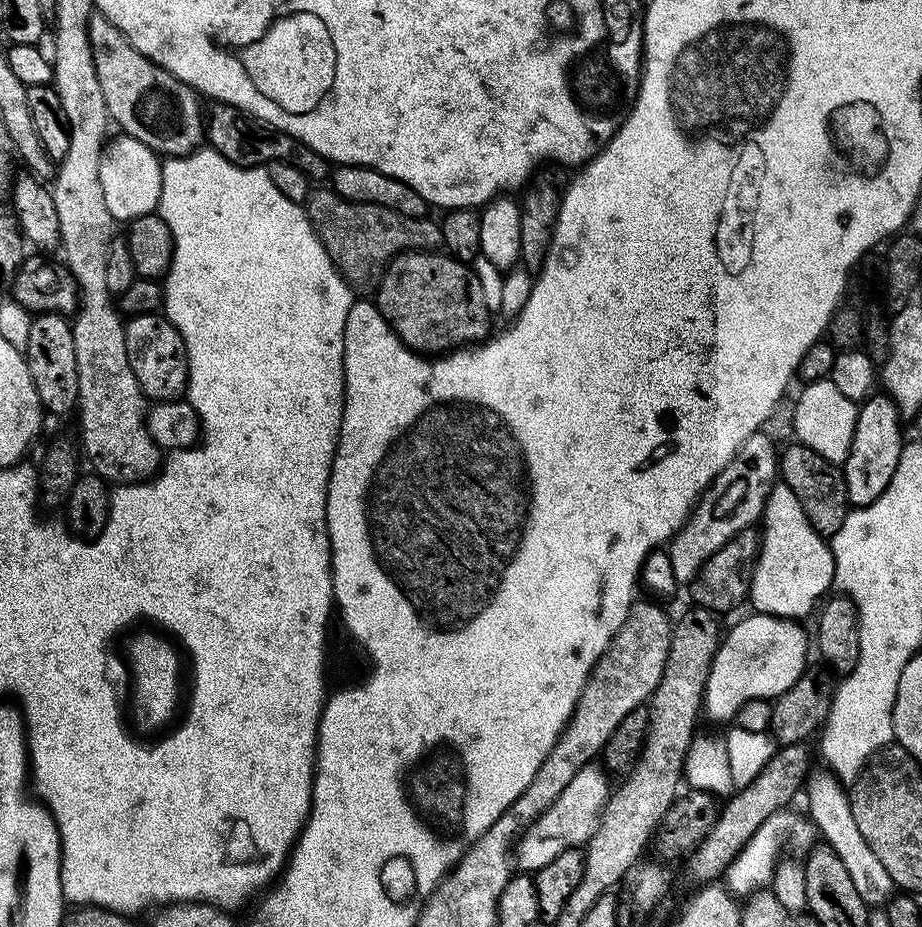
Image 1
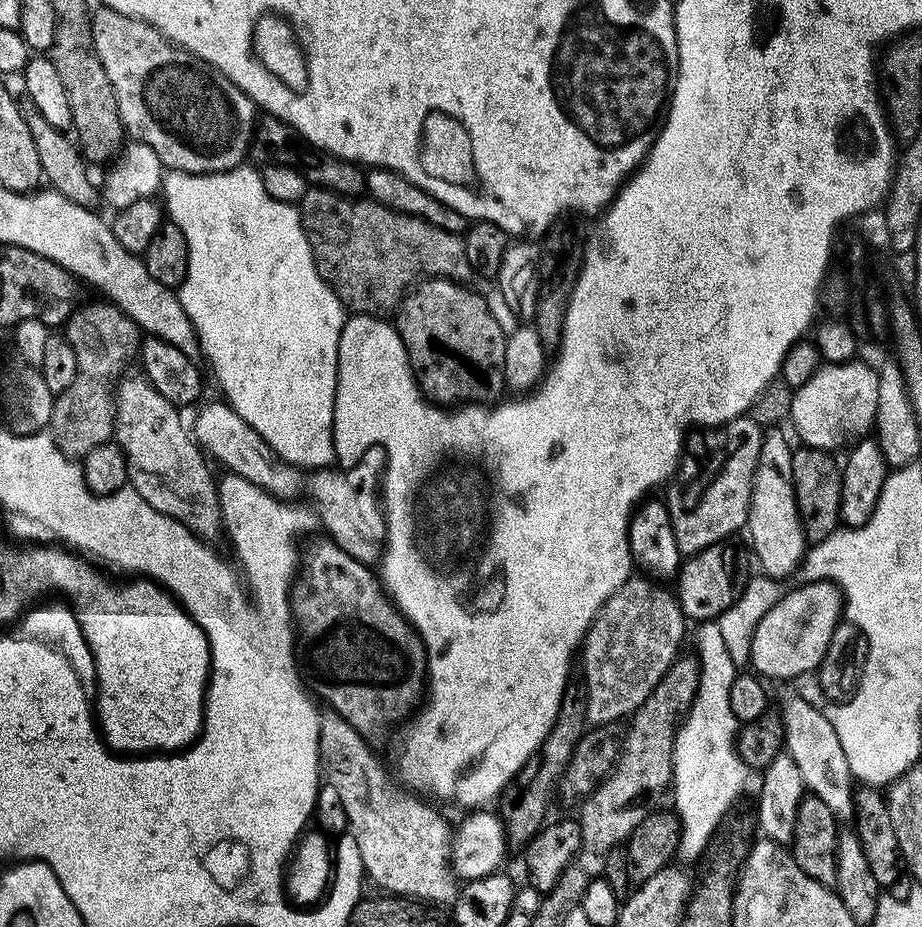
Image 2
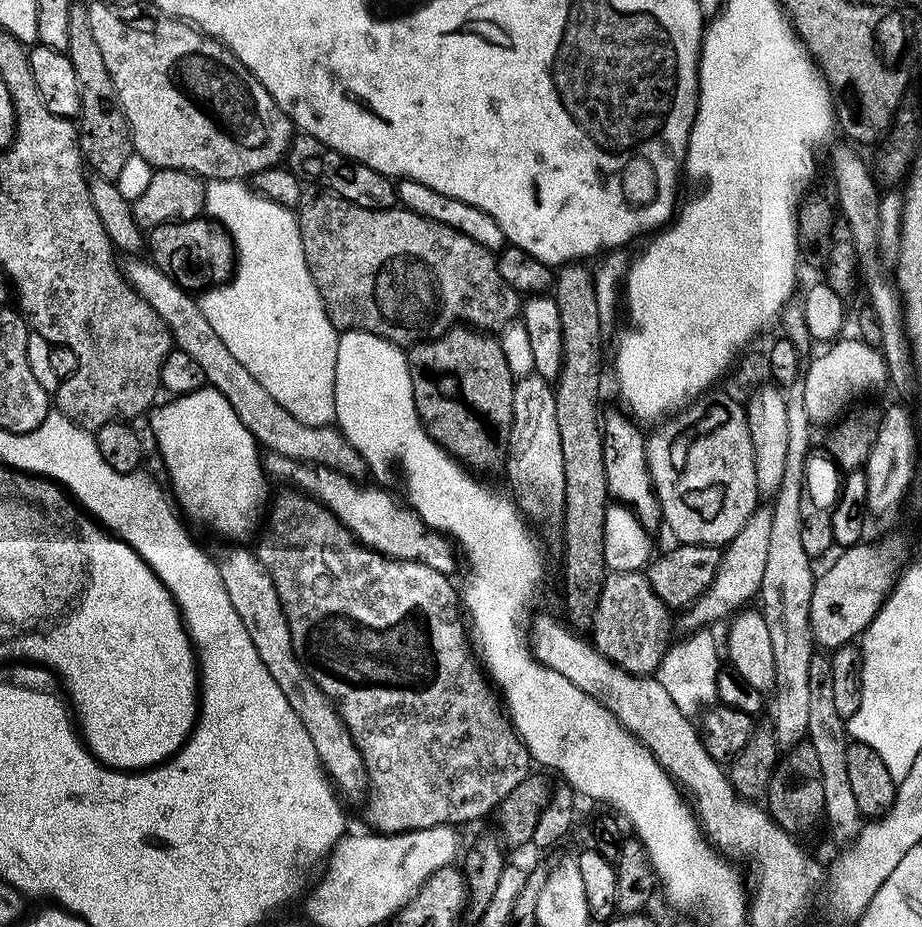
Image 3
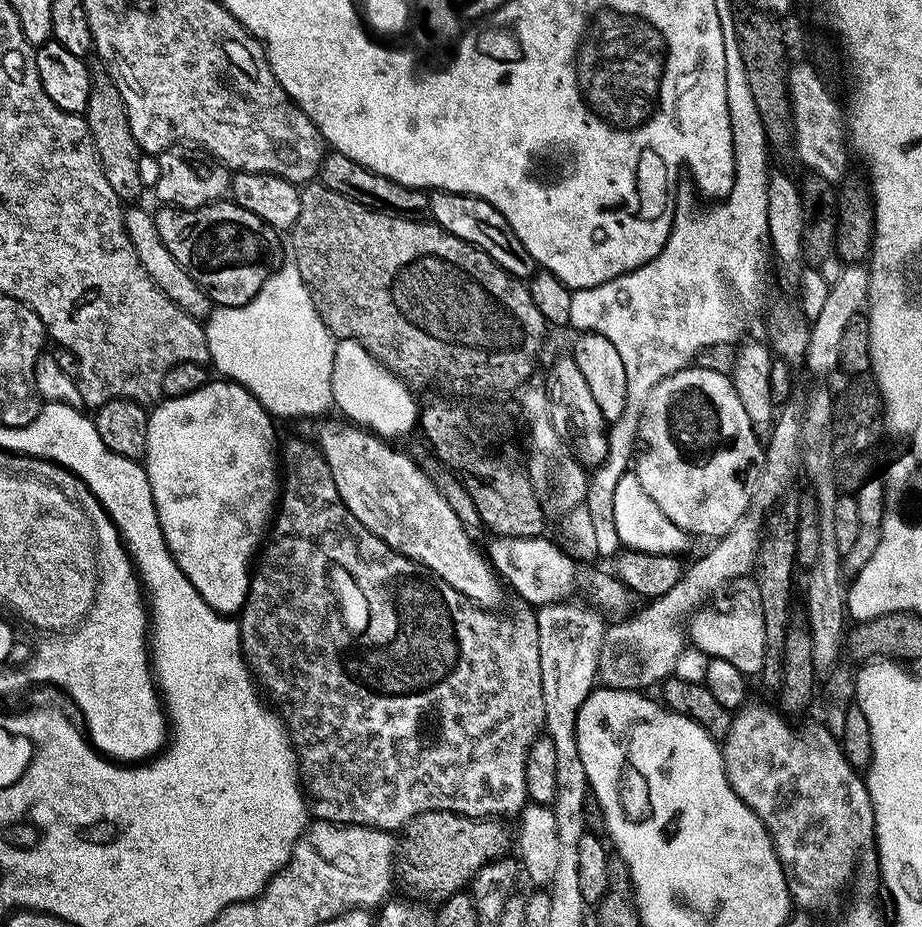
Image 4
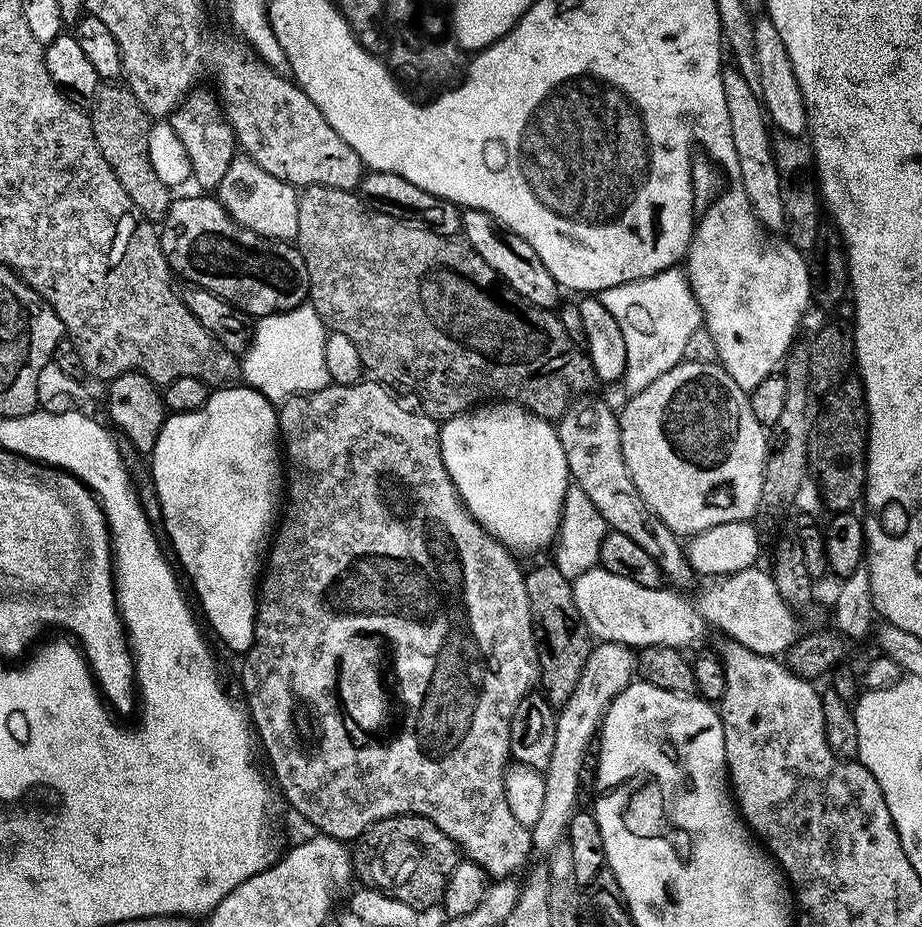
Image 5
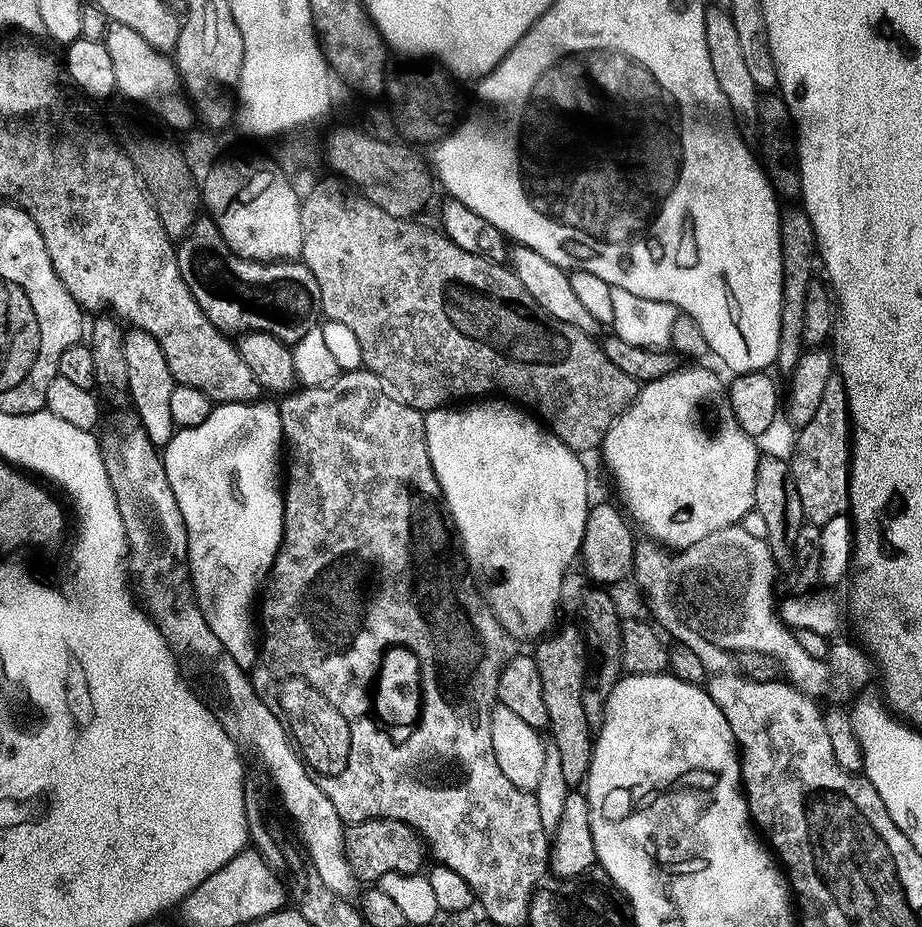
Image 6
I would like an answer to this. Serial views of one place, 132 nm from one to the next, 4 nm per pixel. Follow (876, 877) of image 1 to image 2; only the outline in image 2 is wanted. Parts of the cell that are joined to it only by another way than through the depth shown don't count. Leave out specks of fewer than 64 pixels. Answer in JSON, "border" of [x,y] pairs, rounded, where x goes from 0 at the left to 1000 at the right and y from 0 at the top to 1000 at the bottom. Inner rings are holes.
{"border":[[[850,751],[844,761],[846,777],[850,780],[850,807],[864,823],[870,835],[873,851],[880,858],[892,861],[905,879],[909,882],[925,879],[926,838],[918,822],[918,813],[913,809],[913,800],[909,800],[909,792],[905,792],[905,783],[898,778],[893,767],[881,764],[881,759],[872,751]]]}

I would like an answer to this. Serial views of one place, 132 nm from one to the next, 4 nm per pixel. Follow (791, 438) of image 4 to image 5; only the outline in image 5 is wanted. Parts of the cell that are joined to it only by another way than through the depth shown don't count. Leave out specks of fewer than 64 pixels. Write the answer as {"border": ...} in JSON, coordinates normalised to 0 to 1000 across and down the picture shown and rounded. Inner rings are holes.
{"border":[[[648,694],[638,707],[638,713],[631,723],[623,746],[606,765],[598,818],[607,820],[607,824],[623,820],[623,824],[631,827],[631,819],[636,814],[637,807],[645,799],[655,769],[657,769],[664,754],[687,737],[691,725],[692,712],[687,700],[681,696]]]}

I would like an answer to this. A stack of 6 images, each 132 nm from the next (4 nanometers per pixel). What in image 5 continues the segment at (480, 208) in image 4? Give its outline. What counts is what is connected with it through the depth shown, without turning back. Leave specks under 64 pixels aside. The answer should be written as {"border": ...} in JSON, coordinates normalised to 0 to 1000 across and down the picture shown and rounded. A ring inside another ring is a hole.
{"border":[[[509,224],[502,230],[502,258],[527,283],[531,283],[534,290],[568,324],[574,324],[579,330],[602,333],[608,327],[610,312],[604,306],[601,296],[588,287],[588,278],[579,274],[579,265],[566,257],[552,250],[550,246],[538,241],[537,235],[517,224]]]}

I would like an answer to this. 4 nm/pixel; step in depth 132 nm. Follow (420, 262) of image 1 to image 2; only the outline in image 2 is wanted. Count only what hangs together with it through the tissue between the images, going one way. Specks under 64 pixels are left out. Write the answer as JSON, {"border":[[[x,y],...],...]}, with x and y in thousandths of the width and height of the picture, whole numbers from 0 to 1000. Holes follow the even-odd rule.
{"border":[[[457,301],[443,312],[427,338],[427,353],[443,383],[447,405],[456,422],[474,438],[529,438],[549,423],[547,396],[551,364],[536,339],[531,339],[528,323],[503,310],[508,309],[493,302]]]}

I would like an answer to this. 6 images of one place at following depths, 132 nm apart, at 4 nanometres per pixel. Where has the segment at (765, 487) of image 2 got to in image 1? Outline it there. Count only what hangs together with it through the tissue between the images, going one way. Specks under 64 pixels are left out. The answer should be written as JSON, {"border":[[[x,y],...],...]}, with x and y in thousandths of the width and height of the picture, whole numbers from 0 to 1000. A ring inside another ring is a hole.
{"border":[[[843,520],[837,523],[829,543],[822,577],[824,594],[820,597],[820,613],[816,616],[813,635],[817,657],[820,660],[832,660],[835,665],[880,666],[887,648],[895,642],[893,639],[902,630],[902,594],[899,584],[889,578],[883,567],[879,567],[879,559],[874,559],[870,542],[866,542],[866,536],[855,522]]]}

